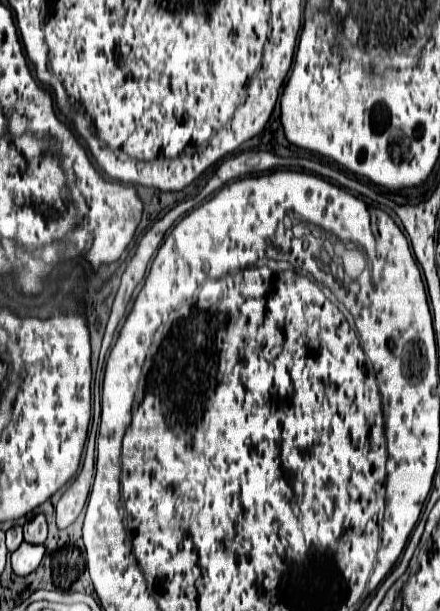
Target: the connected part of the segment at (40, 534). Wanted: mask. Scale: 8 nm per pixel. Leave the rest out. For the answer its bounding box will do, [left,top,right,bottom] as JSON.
[24,515,48,543]

